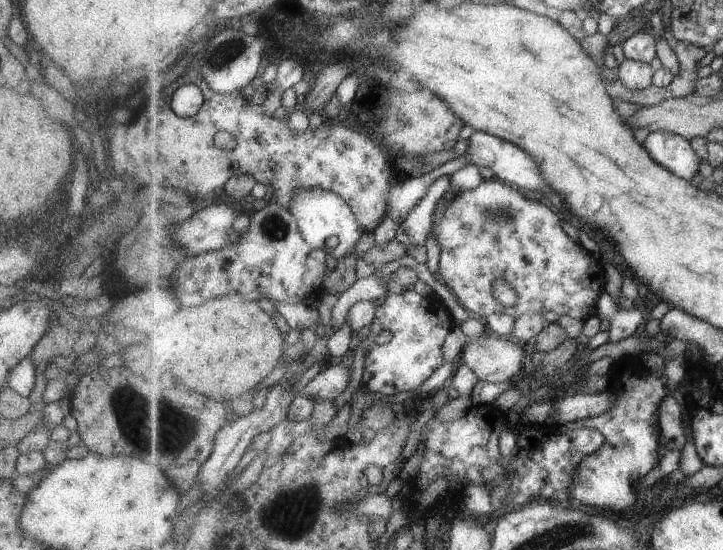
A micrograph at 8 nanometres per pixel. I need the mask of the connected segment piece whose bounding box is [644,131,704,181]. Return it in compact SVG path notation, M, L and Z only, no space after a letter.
M666 131L650 132L645 147L662 166L686 180L694 180L700 172L702 158L696 154L690 139Z

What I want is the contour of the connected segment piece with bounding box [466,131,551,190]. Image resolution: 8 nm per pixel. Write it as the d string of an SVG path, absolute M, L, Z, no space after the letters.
M476 131L469 139L471 142L466 156L470 164L482 166L489 166L495 171L496 177L510 183L532 190L538 190L544 184L551 186L551 183L542 176L540 166L536 162L533 154L530 154L523 146L518 143L506 140L505 138L493 135L484 131Z

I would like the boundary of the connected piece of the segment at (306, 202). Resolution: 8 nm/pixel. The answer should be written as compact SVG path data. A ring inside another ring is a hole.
M302 186L295 193L290 209L296 215L305 239L313 247L325 250L338 260L355 253L356 246L360 244L366 231L362 228L361 222L350 203L342 195L329 190L316 189L315 187L310 189ZM332 236L340 238L340 244L333 249L328 247L328 240Z

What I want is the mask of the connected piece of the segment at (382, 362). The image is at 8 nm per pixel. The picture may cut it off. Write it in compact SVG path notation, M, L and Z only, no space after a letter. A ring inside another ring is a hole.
M407 290L401 295L392 295L377 308L377 317L371 324L371 333L364 340L368 346L362 385L372 392L396 396L398 392L416 390L428 378L442 368L444 344L456 326L448 308L435 295L424 297L416 290ZM390 330L393 339L385 344L378 344L378 336Z

